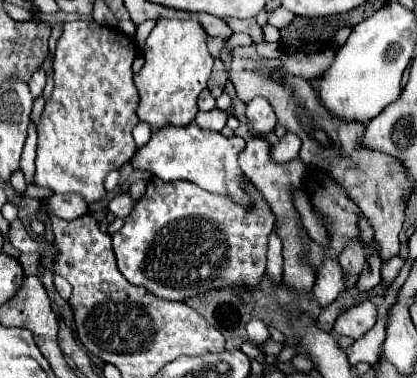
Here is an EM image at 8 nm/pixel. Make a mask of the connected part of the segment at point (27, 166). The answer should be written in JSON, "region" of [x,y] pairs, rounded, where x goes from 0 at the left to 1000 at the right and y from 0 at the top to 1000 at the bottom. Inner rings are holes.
{"region":[[[70,320],[70,347],[55,389],[55,415],[50,415],[50,452],[70,489],[79,489],[74,458],[84,458],[84,384],[89,384],[89,347],[84,347],[84,325]]]}

